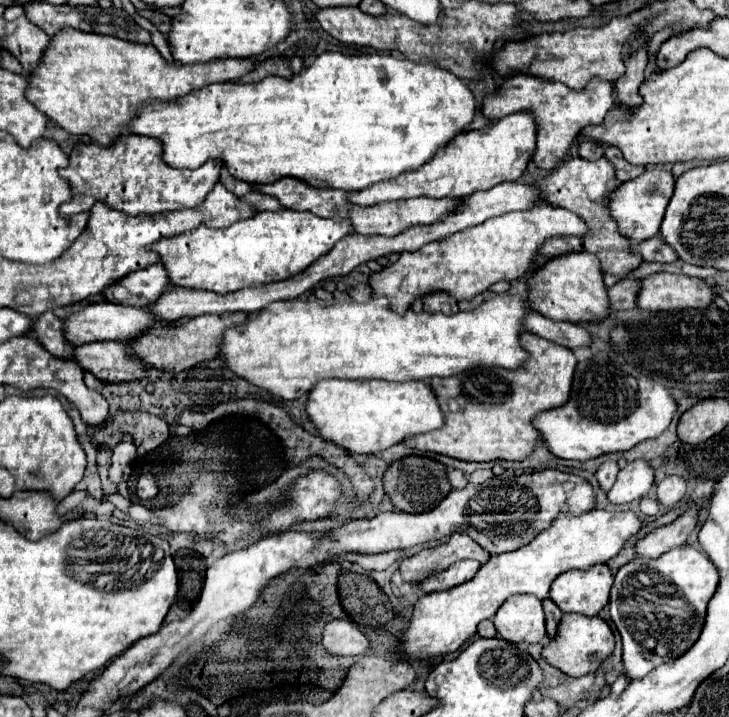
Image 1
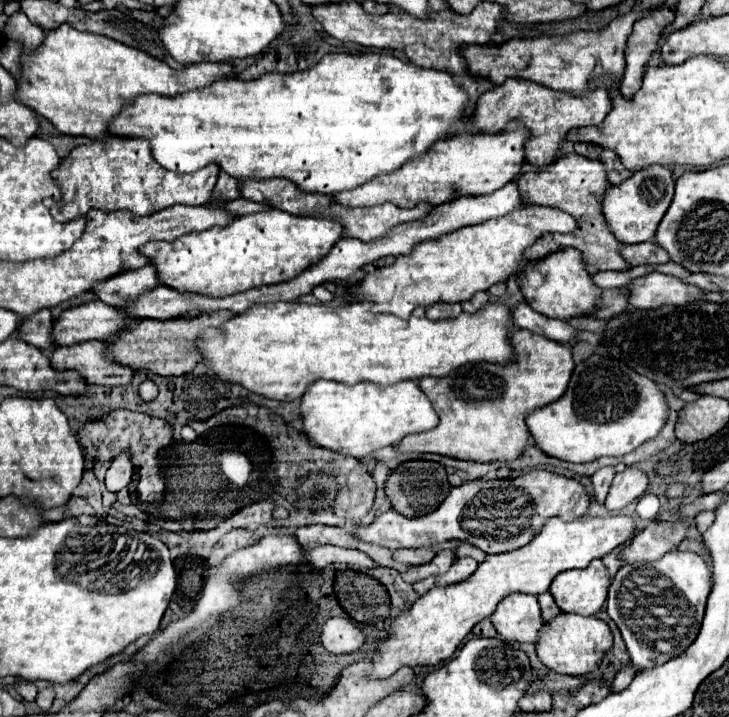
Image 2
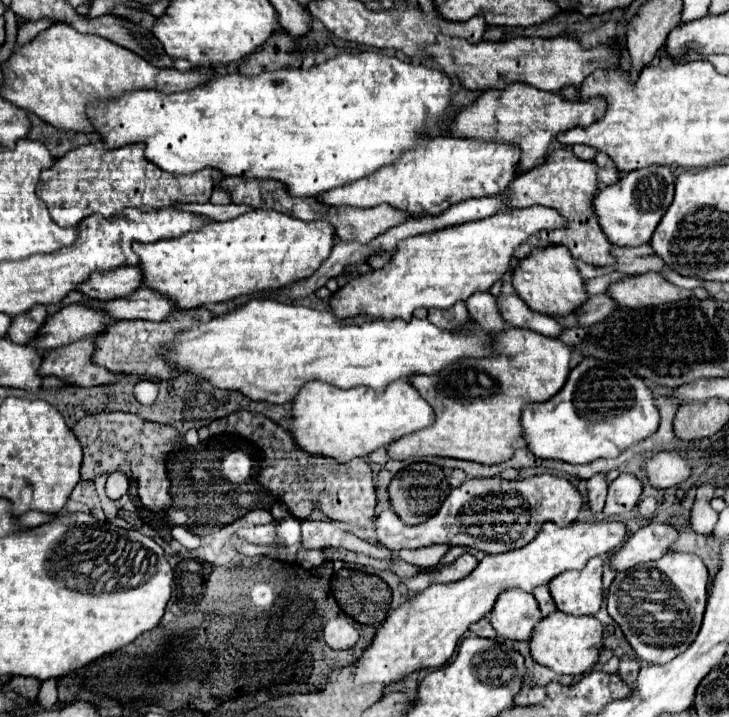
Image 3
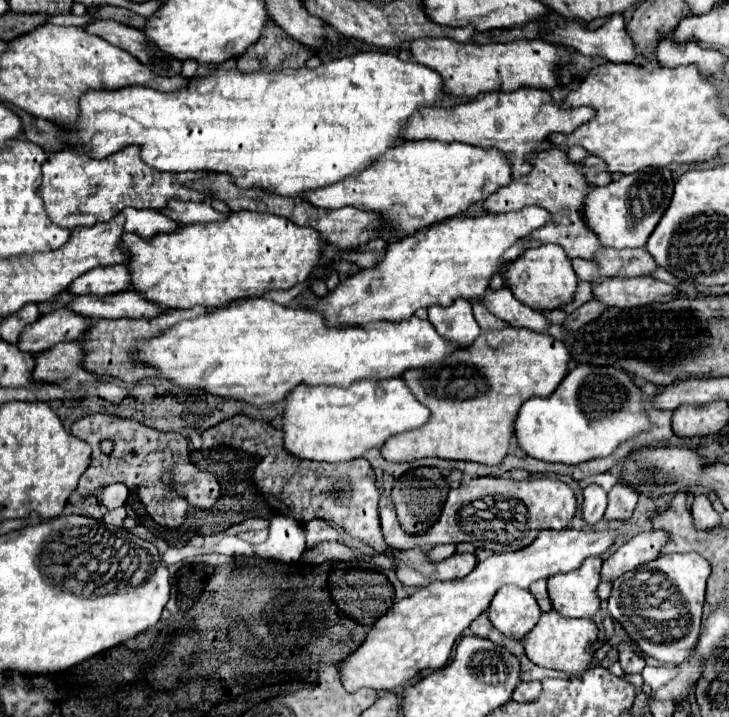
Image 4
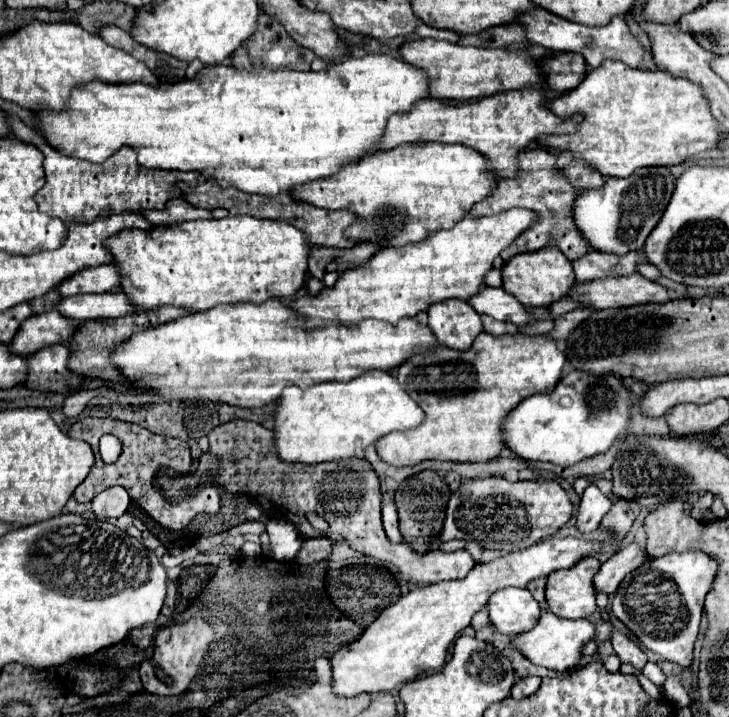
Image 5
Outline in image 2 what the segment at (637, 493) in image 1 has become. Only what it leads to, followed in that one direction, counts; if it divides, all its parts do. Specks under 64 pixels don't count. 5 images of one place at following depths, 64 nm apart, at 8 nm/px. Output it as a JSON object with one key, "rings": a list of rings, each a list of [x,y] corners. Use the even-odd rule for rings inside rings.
{"rings":[[[626,468],[624,472],[614,476],[614,482],[610,486],[608,498],[604,506],[612,512],[626,508],[628,504],[636,502],[648,488],[648,476],[642,470]]]}

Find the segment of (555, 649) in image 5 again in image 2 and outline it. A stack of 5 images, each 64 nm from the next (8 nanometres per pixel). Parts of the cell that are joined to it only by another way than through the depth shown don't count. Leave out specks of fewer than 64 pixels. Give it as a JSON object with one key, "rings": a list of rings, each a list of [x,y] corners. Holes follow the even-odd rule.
{"rings":[[[558,614],[554,620],[542,626],[538,632],[538,644],[536,644],[536,656],[540,662],[558,672],[568,676],[584,676],[592,670],[596,670],[612,646],[612,632],[606,622],[594,618],[594,616],[580,616],[580,614]]]}

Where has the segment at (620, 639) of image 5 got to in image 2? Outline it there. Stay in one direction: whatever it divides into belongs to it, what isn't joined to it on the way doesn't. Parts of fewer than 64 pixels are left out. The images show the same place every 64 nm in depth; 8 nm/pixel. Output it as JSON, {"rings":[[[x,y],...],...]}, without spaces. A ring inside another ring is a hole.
{"rings":[[[624,666],[614,678],[614,690],[622,692],[624,688],[628,688],[628,684],[634,680],[634,676],[636,676],[636,670],[630,668],[630,666]]]}

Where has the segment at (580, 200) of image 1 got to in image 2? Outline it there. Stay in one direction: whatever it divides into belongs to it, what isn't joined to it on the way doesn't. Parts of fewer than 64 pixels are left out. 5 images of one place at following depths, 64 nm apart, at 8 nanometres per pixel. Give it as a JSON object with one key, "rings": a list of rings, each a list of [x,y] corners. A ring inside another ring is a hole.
{"rings":[[[576,152],[564,154],[554,160],[548,168],[526,172],[518,176],[518,188],[524,204],[538,204],[538,206],[552,206],[558,210],[568,212],[576,220],[576,230],[572,232],[576,238],[562,238],[562,246],[572,246],[582,252],[582,258],[588,264],[598,266],[600,270],[626,270],[624,258],[620,256],[620,242],[614,240],[612,232],[606,226],[606,220],[600,210],[602,196],[610,186],[606,180],[604,164],[600,160],[588,160]]]}

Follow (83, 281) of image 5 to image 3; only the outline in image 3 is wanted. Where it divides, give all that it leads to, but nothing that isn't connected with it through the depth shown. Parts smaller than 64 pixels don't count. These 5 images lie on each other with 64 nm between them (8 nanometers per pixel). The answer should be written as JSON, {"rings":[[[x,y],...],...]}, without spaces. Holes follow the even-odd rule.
{"rings":[[[120,266],[108,272],[92,272],[76,290],[94,300],[124,298],[142,286],[138,266]]]}

